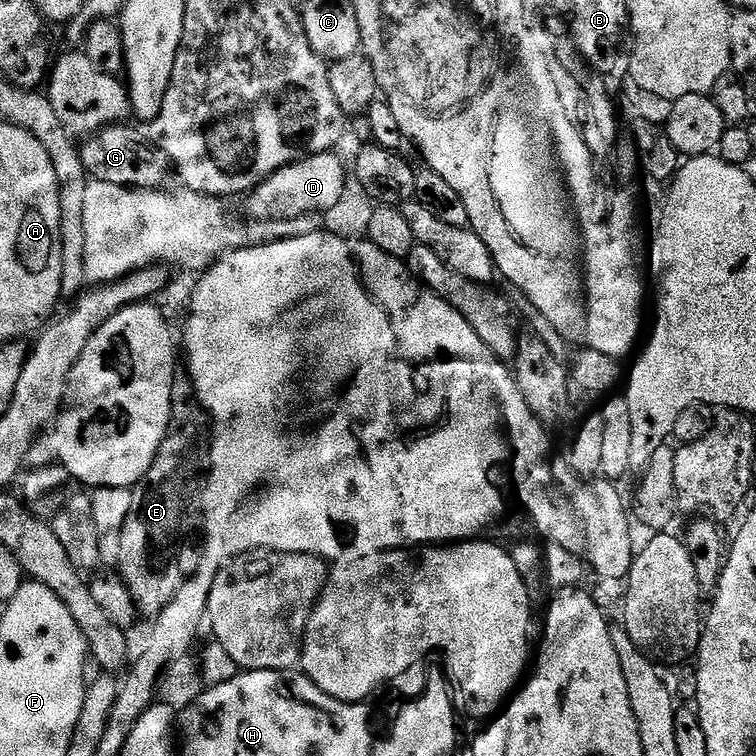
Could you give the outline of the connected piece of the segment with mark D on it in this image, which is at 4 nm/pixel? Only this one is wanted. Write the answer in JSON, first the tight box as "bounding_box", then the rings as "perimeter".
{"bounding_box":[247,152,344,220],"perimeter":[[[332,152],[303,156],[284,168],[279,168],[270,178],[247,193],[248,212],[256,220],[296,220],[311,212],[323,214],[340,202],[344,194],[344,168]]]}

